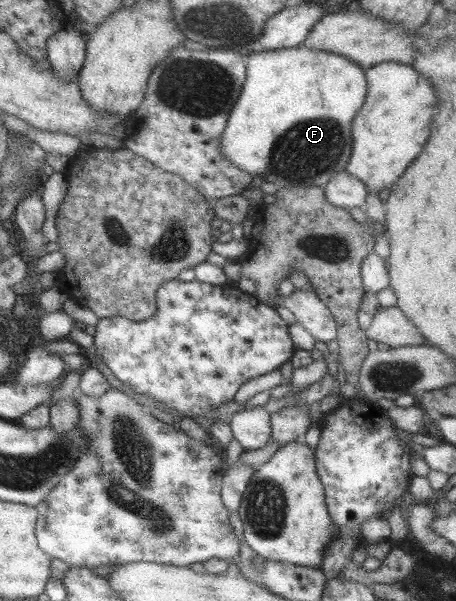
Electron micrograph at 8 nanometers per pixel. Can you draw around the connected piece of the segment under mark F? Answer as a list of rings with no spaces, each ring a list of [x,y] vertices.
[[[303,44],[293,48],[281,48],[275,50],[257,50],[244,55],[246,63],[246,77],[242,84],[239,96],[233,103],[231,110],[226,118],[224,129],[219,135],[218,150],[231,164],[239,170],[250,174],[251,176],[261,176],[265,182],[271,182],[276,189],[293,188],[295,186],[315,186],[323,187],[324,184],[336,173],[344,170],[344,166],[349,160],[351,154],[351,121],[357,111],[361,108],[365,95],[367,94],[367,85],[364,77],[364,69],[331,52],[315,51],[305,47]]]

